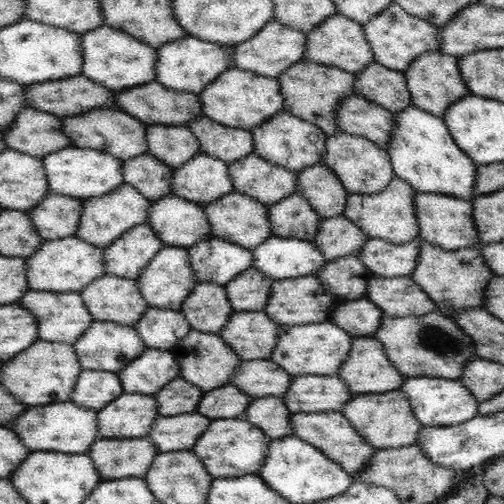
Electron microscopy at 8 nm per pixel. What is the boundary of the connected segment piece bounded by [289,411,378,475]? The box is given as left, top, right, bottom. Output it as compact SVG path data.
M295 412L290 413L290 424L295 435L320 449L332 462L339 464L348 474L357 473L378 450L368 444L350 421L340 412Z

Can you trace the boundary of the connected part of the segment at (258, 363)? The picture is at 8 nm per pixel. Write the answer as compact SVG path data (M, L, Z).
M271 359L241 360L231 384L252 399L268 395L283 398L283 394L289 390L292 377Z

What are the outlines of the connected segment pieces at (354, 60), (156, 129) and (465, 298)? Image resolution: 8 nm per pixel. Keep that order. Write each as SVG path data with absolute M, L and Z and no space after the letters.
M336 13L324 19L323 23L305 33L305 37L307 43L304 49L304 53L306 53L304 59L317 64L340 68L354 75L360 70L368 68L370 64L376 64L361 24L341 14Z
M146 125L147 153L164 164L179 167L200 155L200 143L185 126Z
M421 242L420 257L411 272L411 279L432 299L436 310L446 316L454 316L459 310L483 308L483 294L490 279L497 277L485 263L478 247L447 251L439 245Z

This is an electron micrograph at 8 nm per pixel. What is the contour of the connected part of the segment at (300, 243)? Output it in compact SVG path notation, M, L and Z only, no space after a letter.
M272 235L250 250L253 266L274 279L313 275L328 260L312 241Z

